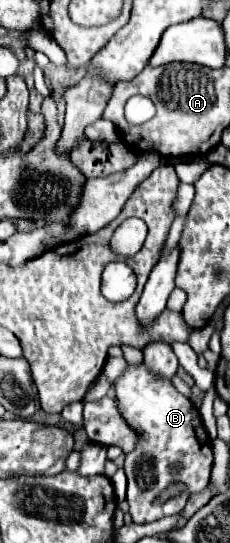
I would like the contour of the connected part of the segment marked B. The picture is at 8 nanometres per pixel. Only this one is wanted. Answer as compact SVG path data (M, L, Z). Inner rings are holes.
M144 364L138 368L128 366L128 370L114 384L114 396L130 426L142 436L138 448L126 454L124 464L124 472L128 478L126 500L130 506L132 520L136 524L144 524L182 512L188 498L194 492L202 492L208 486L212 472L212 442L204 430L198 408L186 396L182 396L172 382L158 380L158 376L150 376ZM174 462L182 464L182 472L176 480L168 474L168 468ZM174 482L184 484L184 490L168 498L166 502L160 502L158 496Z

